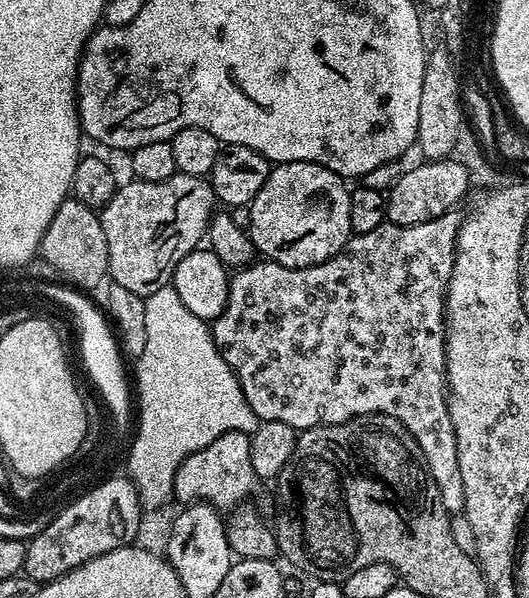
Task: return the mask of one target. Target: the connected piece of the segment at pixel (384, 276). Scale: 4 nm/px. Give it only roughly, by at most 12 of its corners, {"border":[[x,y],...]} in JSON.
{"border":[[459,217],[230,277],[259,422],[383,413],[464,510],[441,324]]}

